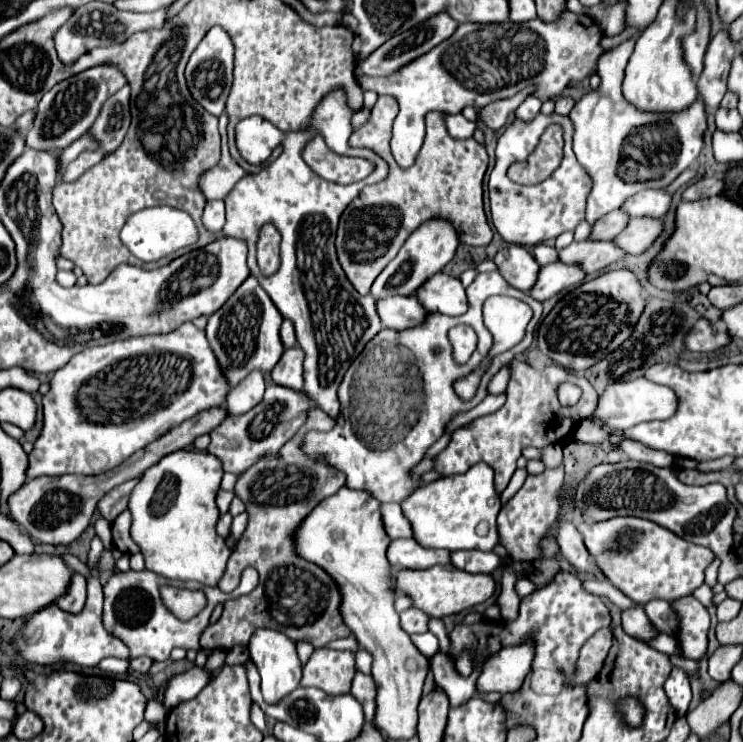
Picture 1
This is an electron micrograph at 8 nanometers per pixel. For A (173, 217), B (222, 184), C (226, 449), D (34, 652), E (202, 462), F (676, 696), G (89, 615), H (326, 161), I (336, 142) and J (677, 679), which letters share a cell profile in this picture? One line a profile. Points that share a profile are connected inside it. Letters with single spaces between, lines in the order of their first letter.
A
B
C
D G
E
F J
H
I

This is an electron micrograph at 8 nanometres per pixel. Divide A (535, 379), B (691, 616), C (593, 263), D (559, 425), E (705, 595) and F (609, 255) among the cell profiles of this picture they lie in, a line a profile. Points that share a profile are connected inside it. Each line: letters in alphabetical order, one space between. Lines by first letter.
A D
B
C F
E

